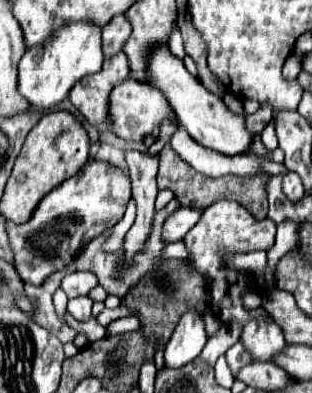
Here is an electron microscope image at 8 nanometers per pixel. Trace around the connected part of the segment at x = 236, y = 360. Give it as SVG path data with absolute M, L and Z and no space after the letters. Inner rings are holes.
M238 341L225 353L226 361L233 374L236 374L242 367L251 363L251 357L243 349L243 344Z

